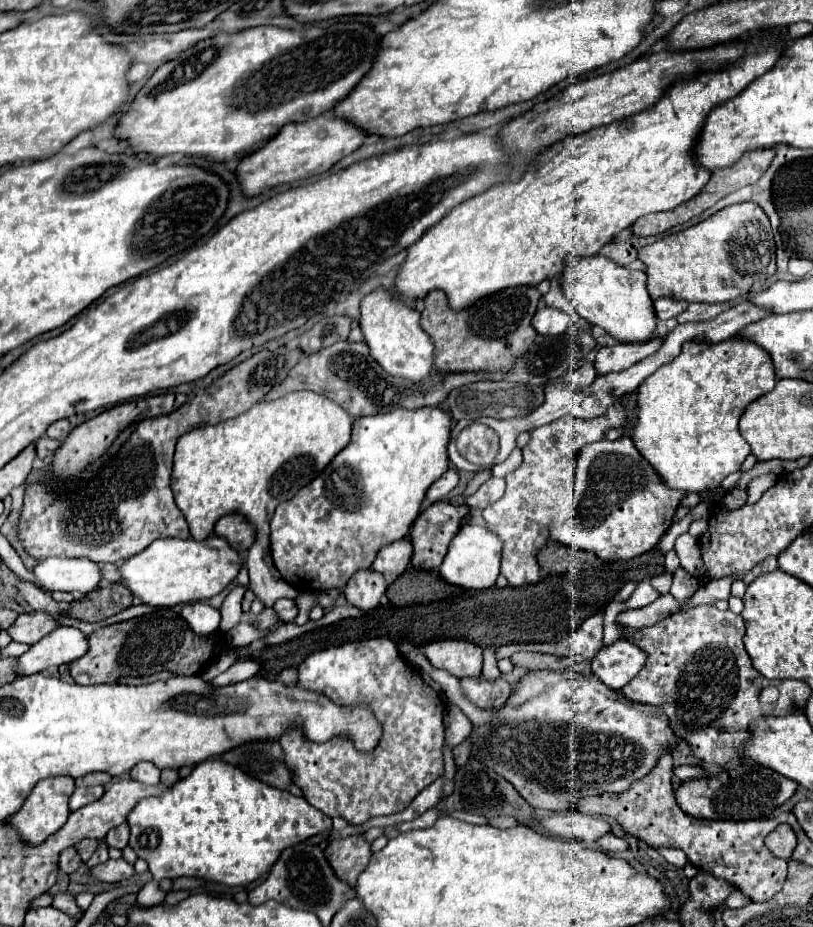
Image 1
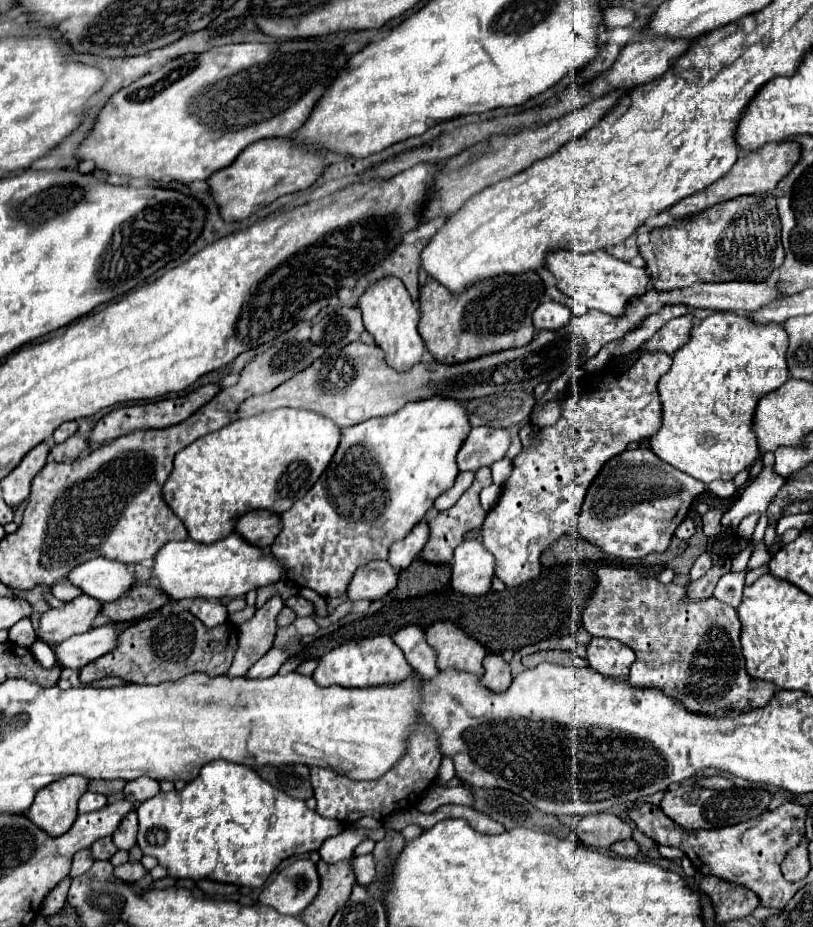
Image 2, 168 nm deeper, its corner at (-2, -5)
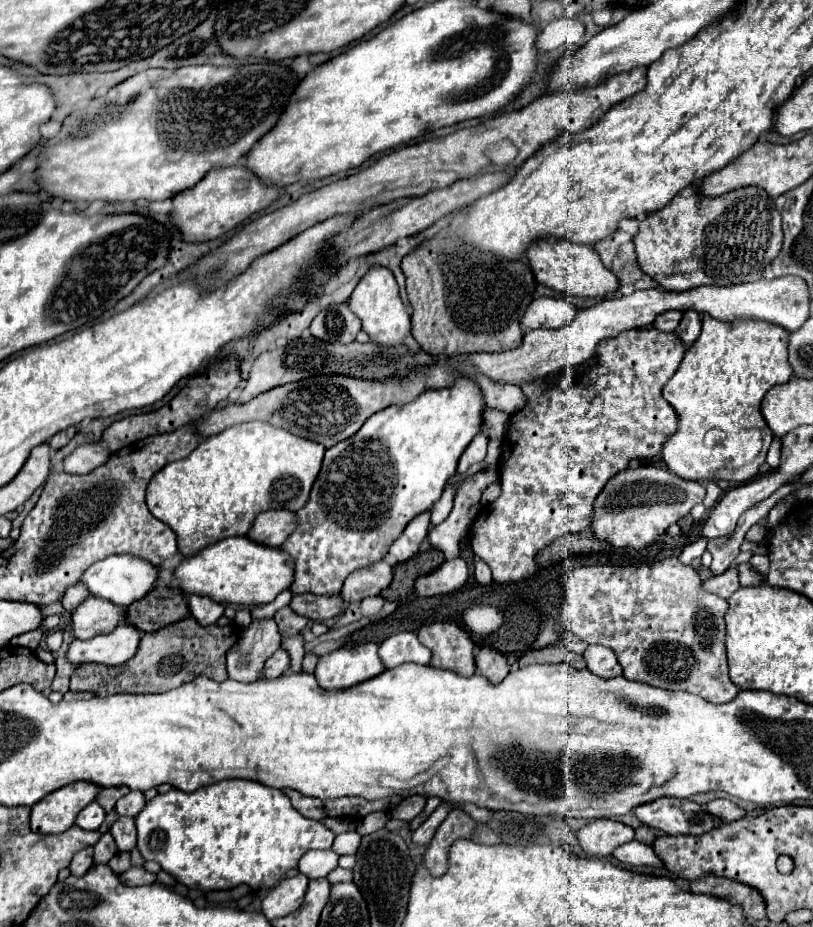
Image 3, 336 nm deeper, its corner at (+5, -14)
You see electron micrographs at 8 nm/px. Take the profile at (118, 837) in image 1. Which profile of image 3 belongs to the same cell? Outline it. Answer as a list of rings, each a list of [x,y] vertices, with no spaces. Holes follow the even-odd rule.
[[[120,816],[110,828],[120,852],[130,852],[136,846],[136,824],[134,818]]]

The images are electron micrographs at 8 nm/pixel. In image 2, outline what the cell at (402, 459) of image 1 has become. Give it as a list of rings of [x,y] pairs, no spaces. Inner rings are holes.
[[[423,399],[419,403],[407,403],[403,409],[399,409],[395,415],[389,415],[389,417],[379,417],[379,419],[367,419],[359,425],[353,425],[353,427],[347,427],[341,431],[341,443],[339,443],[339,449],[337,453],[333,455],[329,467],[323,471],[323,475],[319,477],[319,481],[307,491],[305,497],[301,497],[289,511],[285,511],[281,515],[281,533],[277,535],[277,539],[273,541],[271,545],[271,555],[275,557],[275,561],[279,561],[285,569],[285,581],[293,583],[295,587],[309,587],[313,589],[315,593],[319,593],[321,597],[341,597],[347,587],[349,587],[349,581],[355,573],[357,567],[369,563],[369,561],[377,561],[377,559],[387,559],[389,555],[389,547],[391,543],[403,539],[405,535],[409,535],[409,531],[421,523],[425,519],[425,513],[433,507],[433,501],[443,493],[447,491],[449,487],[453,487],[455,483],[455,477],[459,473],[457,469],[457,461],[455,461],[455,455],[463,443],[463,439],[467,437],[467,431],[471,431],[471,425],[469,425],[469,419],[467,419],[467,411],[463,411],[463,405],[455,399]]]

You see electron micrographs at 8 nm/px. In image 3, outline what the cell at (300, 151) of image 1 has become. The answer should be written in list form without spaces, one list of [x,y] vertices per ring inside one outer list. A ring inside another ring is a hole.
[[[244,166],[218,168],[208,172],[208,176],[204,176],[204,180],[200,180],[200,184],[196,184],[194,188],[184,190],[172,198],[174,206],[170,210],[170,218],[182,234],[184,242],[208,242],[230,232],[254,212],[260,212],[262,208],[270,206],[274,200],[278,200],[278,196],[278,188],[264,186]]]

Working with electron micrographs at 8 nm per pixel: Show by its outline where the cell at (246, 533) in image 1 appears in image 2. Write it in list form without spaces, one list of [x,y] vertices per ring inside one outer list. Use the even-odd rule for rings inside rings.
[[[249,511],[241,515],[235,525],[235,533],[259,549],[267,549],[277,537],[279,529],[279,515],[271,515],[269,511]]]

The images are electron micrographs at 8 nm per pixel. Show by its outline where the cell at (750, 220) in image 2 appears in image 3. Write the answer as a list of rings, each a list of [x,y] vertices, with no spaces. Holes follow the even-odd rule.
[[[688,186],[668,208],[648,214],[638,234],[634,236],[638,264],[644,274],[652,276],[660,286],[672,292],[684,292],[696,286],[732,286],[754,282],[762,278],[766,264],[770,264],[782,248],[782,218],[774,200],[758,186],[742,186],[724,196],[708,198],[696,188]]]

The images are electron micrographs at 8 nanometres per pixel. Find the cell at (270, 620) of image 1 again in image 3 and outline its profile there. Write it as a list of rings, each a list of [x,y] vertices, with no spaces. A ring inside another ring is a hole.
[[[284,606],[274,614],[274,622],[278,624],[282,636],[294,636],[300,634],[300,630],[306,626],[308,620],[304,616],[298,616],[290,606]]]

